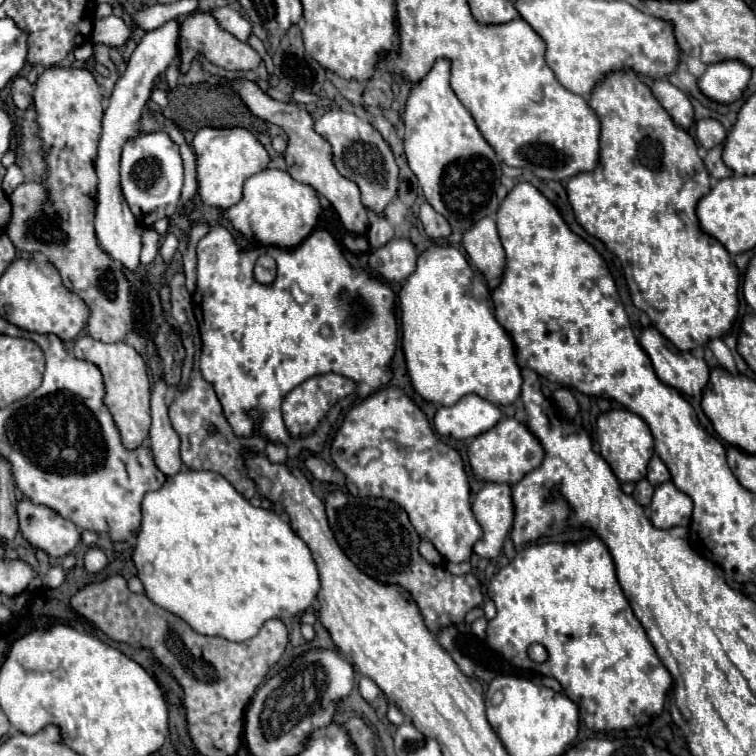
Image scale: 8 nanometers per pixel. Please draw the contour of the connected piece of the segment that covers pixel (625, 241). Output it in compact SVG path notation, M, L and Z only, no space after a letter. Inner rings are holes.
M617 71L617 73L611 73L609 77L605 77L605 81L601 81L593 89L589 105L593 107L593 111L599 115L599 121L601 121L601 157L599 157L599 165L597 165L595 171L579 173L579 175L571 177L571 181L567 183L567 195L569 195L569 203L571 203L573 211L575 211L575 219L579 221L579 225L589 235L601 239L607 245L607 249L613 251L619 257L619 261L623 265L623 271L625 271L625 279L627 279L629 291L631 291L633 305L637 309L645 311L649 315L649 319L653 321L655 329L663 337L667 337L677 349L681 349L681 351L693 351L695 347L705 347L705 343L709 343L711 339L721 339L721 337L729 335L731 329L733 329L735 317L737 317L737 307L739 307L739 299L737 299L739 273L737 273L737 267L735 267L729 251L715 237L709 237L707 233L703 233L703 229L699 225L699 219L695 215L695 207L697 207L699 199L703 195L707 195L709 189L711 189L709 187L709 173L707 173L707 167L703 165L701 157L697 155L697 143L695 143L695 139L685 129L679 129L675 125L675 121L671 119L671 115L651 95L651 89L633 71Z

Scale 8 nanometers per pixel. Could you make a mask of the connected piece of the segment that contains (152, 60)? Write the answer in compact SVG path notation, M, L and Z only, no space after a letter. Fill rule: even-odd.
M167 21L163 27L145 33L137 49L133 51L125 73L119 77L111 99L109 107L105 109L103 117L103 135L99 141L99 151L95 159L95 171L99 177L97 185L97 211L95 211L95 233L99 239L101 249L111 255L115 261L123 263L125 269L135 271L139 267L139 253L141 253L141 225L133 217L119 185L119 159L121 159L121 149L123 145L137 137L139 131L139 117L143 107L149 101L151 89L153 89L153 79L171 65L171 61L177 57L177 37L179 37L179 23Z

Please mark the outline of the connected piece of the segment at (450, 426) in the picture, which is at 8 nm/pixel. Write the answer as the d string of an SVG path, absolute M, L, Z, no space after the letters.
M467 395L451 407L439 407L435 413L435 429L453 439L477 437L499 423L501 409L479 395Z

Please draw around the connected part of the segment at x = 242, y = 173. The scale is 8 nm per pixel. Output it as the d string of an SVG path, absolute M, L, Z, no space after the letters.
M245 127L233 129L199 129L193 139L193 151L197 155L197 183L201 199L219 209L229 209L237 205L243 197L243 183L251 175L267 169L269 153L259 143L259 139Z

